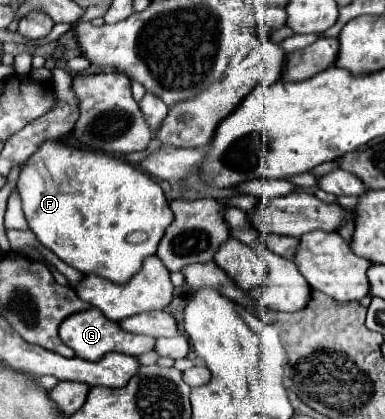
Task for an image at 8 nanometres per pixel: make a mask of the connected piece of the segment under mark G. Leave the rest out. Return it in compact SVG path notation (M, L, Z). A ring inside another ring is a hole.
M89 307L87 311L79 311L79 313L69 315L69 319L65 319L59 325L59 337L67 347L71 347L77 353L77 357L87 359L87 361L97 361L97 359L101 359L103 355L107 355L111 351L139 357L139 355L143 355L147 351L153 351L153 347L155 347L153 337L135 335L135 333L129 333L129 331L121 329L119 323L109 321L107 317L103 317L103 313L97 307Z

